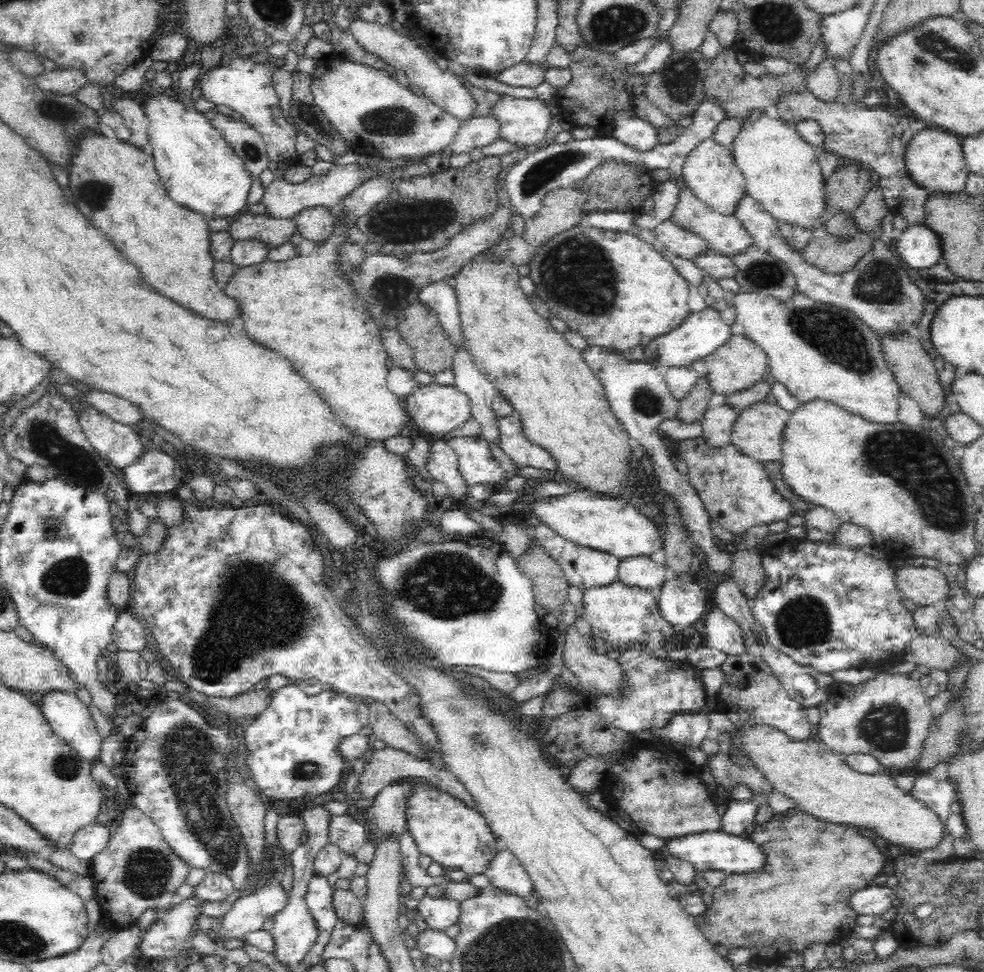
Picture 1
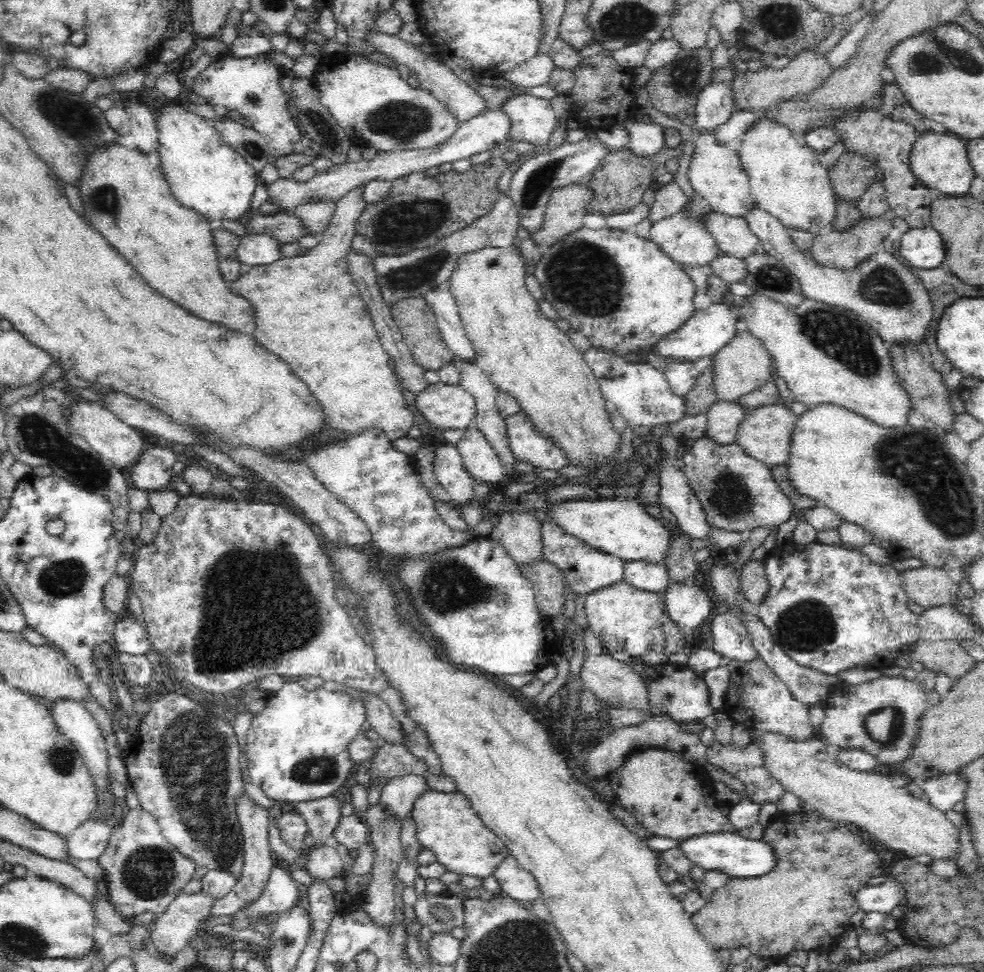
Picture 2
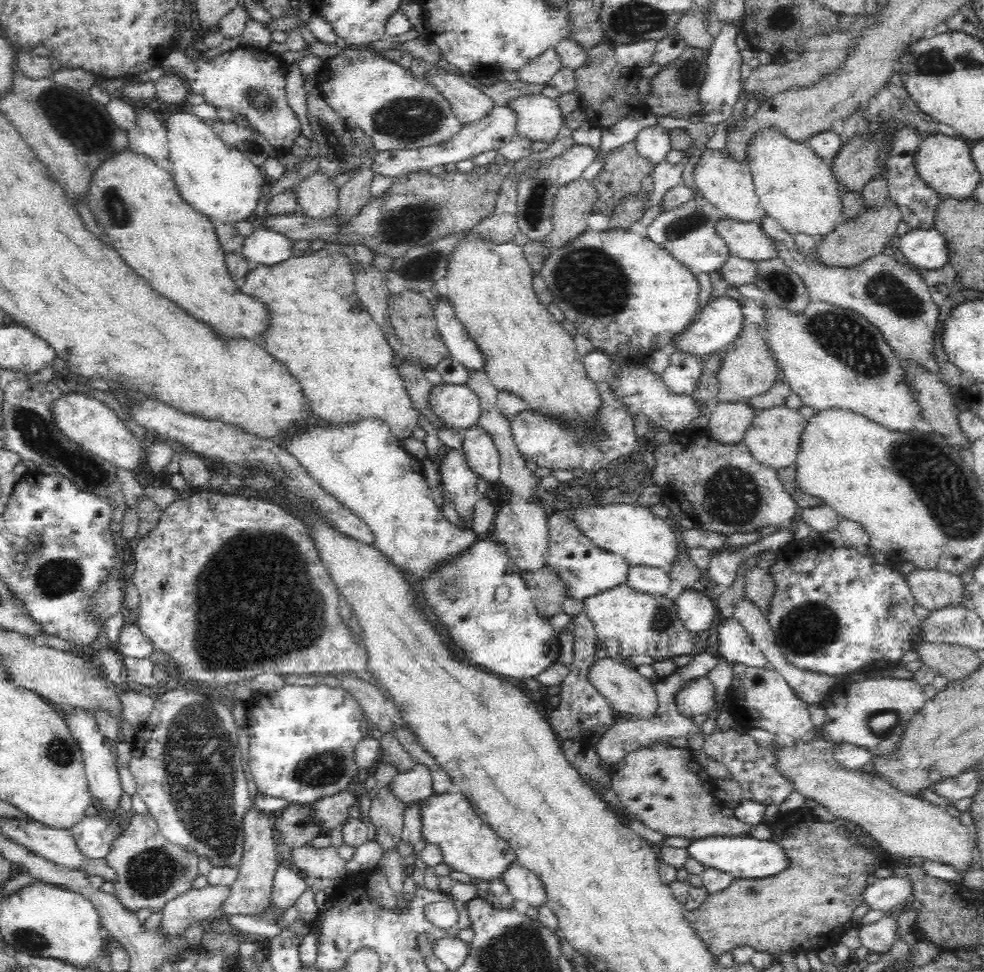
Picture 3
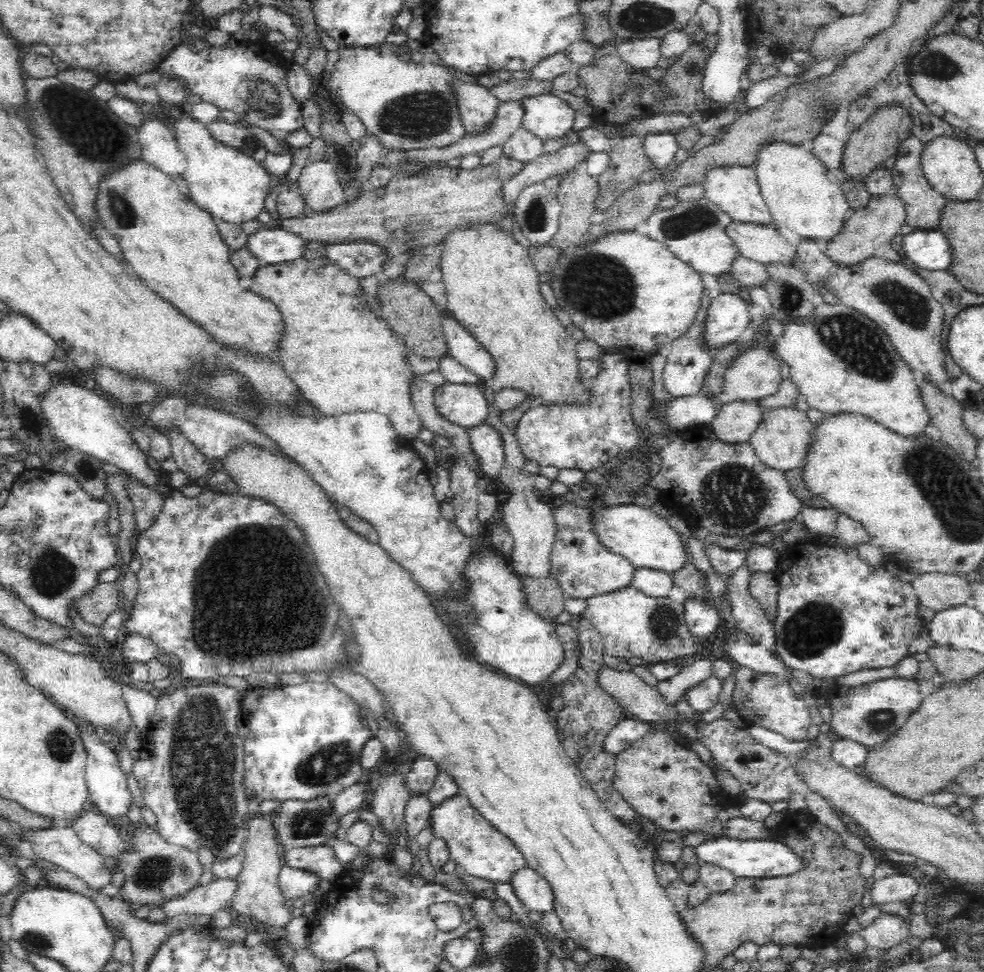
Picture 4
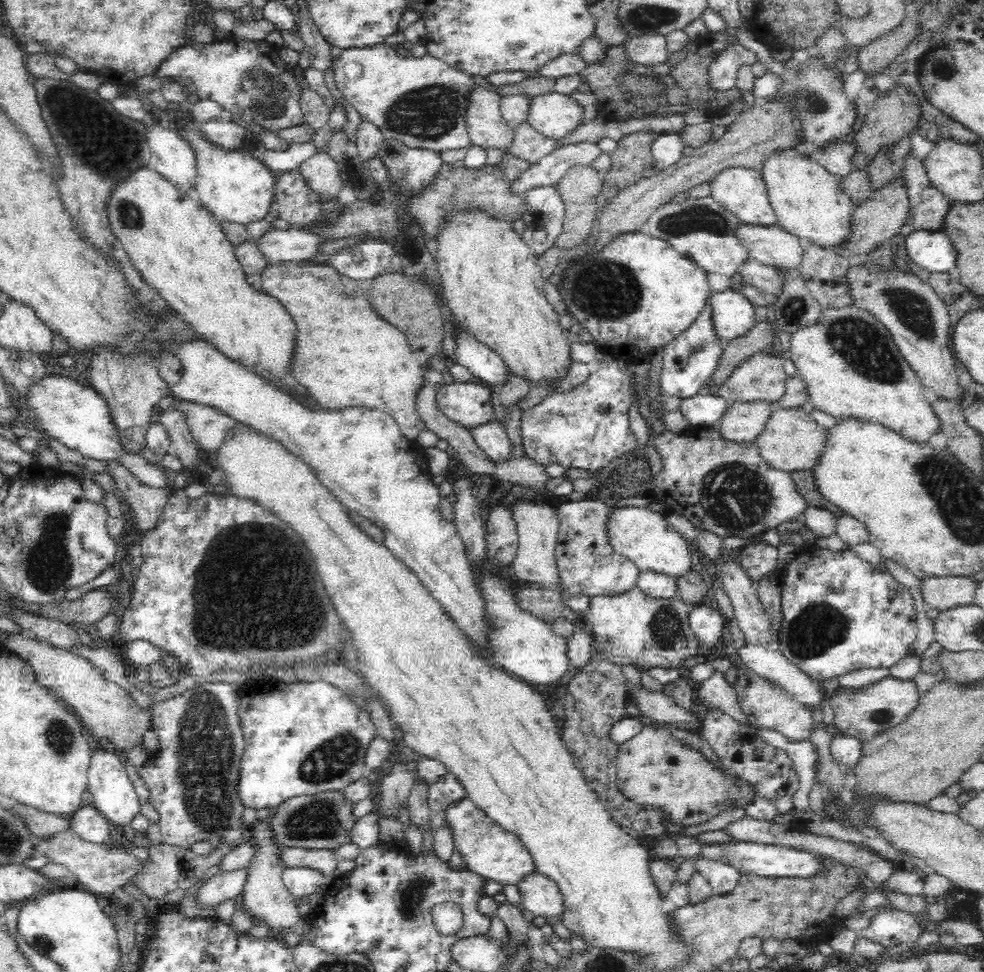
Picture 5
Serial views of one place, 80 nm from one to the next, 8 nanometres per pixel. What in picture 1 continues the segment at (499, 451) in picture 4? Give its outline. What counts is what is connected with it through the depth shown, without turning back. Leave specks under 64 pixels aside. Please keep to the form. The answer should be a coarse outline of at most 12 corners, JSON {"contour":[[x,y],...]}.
{"contour":[[482,436],[451,437],[468,488],[500,482],[504,470]]}

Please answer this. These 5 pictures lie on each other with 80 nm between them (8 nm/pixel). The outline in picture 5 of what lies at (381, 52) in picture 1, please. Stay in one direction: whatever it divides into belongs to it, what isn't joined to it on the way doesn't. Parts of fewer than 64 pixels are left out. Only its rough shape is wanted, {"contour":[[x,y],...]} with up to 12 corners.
{"contour":[[498,92],[471,93],[466,124],[472,145],[510,154],[515,128]]}

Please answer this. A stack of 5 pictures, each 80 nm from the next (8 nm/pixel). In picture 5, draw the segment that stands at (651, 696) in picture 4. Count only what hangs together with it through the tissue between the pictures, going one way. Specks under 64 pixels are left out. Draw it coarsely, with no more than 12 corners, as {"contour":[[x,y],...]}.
{"contour":[[641,687],[628,697],[646,722],[698,733],[702,716],[671,695]]}

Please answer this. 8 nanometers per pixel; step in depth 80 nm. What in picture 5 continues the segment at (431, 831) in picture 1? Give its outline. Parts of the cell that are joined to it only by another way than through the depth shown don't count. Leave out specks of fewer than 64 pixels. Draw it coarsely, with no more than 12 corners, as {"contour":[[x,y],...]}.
{"contour":[[467,796],[444,811],[463,865],[505,887],[537,872],[524,841]]}

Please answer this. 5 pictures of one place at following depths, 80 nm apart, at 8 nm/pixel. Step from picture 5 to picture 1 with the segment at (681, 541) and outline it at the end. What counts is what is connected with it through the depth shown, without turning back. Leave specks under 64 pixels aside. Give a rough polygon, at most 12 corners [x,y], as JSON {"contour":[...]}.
{"contour":[[588,490],[536,495],[530,511],[619,559],[664,541],[635,504]]}

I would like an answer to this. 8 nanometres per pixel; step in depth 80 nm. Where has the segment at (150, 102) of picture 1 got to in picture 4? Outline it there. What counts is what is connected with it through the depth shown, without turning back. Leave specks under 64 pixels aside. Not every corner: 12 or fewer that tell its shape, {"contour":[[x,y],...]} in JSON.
{"contour":[[191,115],[175,118],[189,198],[215,220],[258,218],[275,182]]}

